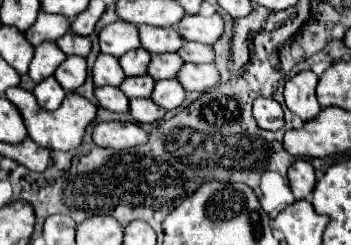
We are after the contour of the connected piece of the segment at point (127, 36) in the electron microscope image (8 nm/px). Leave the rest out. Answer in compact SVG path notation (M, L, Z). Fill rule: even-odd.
M116 20L114 24L108 24L100 32L100 50L104 54L112 54L112 56L120 58L124 52L134 50L138 46L140 46L138 28L130 22Z

